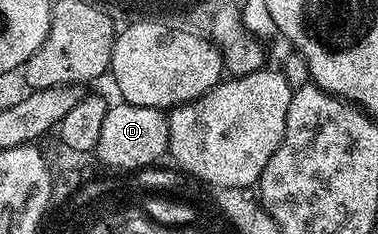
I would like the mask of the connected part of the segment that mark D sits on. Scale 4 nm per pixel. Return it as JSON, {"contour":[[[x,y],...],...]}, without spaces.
{"contour":[[[123,100],[109,105],[106,120],[102,120],[102,133],[98,136],[95,157],[100,157],[116,170],[137,172],[144,167],[155,167],[160,157],[168,154],[168,114],[162,110],[135,106]]]}

